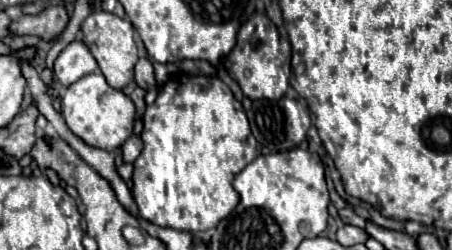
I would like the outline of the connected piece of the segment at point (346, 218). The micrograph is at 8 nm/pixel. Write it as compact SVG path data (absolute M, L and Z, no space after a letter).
M344 207L344 209L340 209L338 215L340 215L340 219L342 219L344 223L356 225L356 227L364 227L364 225L366 225L366 219L362 219L360 215L356 215L352 207Z

